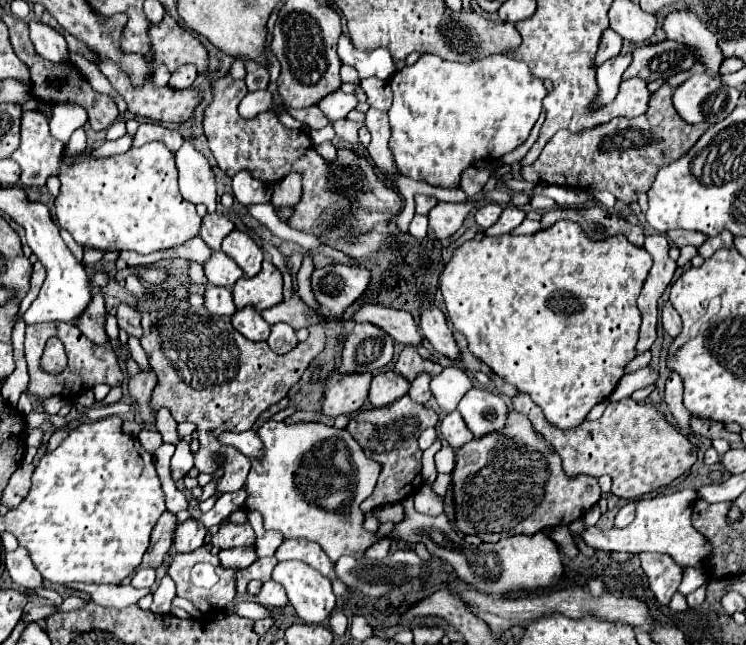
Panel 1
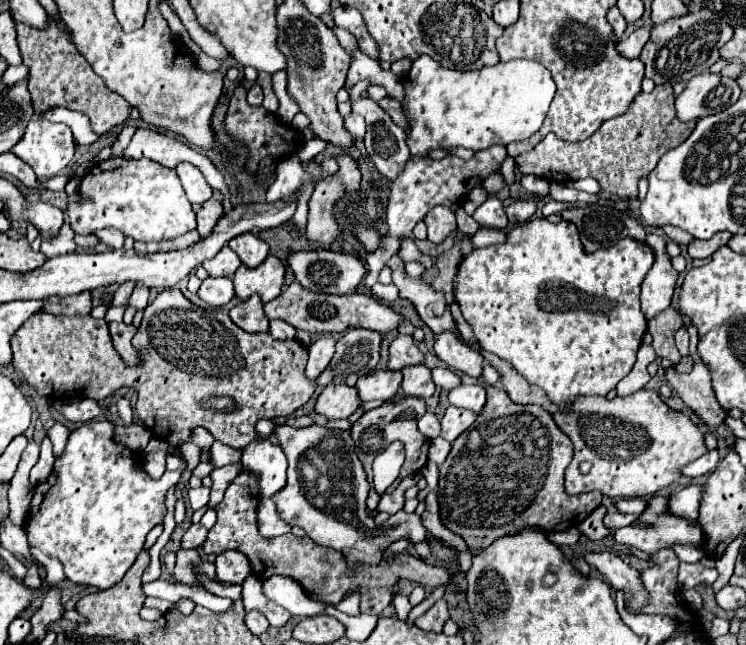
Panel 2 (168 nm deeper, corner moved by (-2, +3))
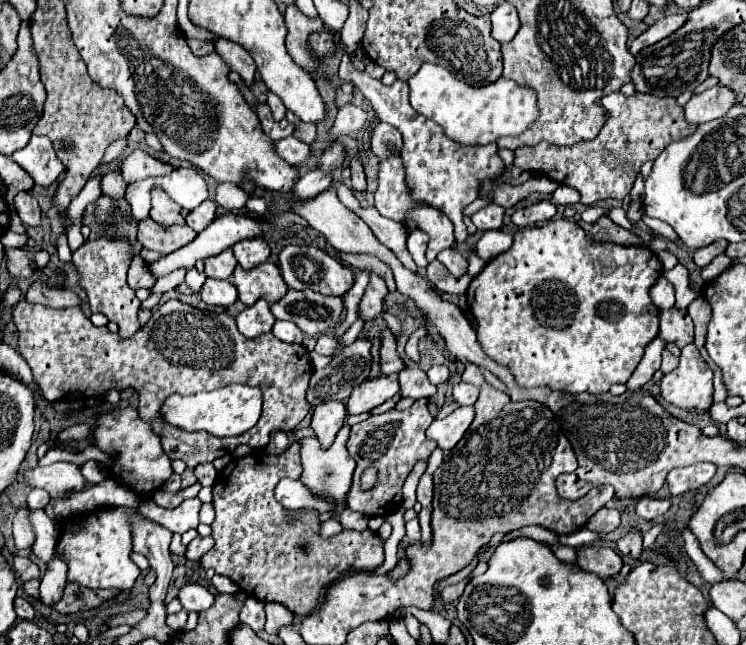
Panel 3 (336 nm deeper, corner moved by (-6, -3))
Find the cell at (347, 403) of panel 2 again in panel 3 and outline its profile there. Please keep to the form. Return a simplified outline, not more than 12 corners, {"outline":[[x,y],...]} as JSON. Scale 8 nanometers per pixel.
{"outline":[[345,402],[315,406],[311,428],[331,446],[347,418]]}

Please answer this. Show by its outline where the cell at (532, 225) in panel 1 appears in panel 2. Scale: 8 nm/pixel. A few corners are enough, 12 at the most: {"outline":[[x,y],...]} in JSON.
{"outline":[[489,196],[473,214],[479,226],[505,228],[499,198]]}

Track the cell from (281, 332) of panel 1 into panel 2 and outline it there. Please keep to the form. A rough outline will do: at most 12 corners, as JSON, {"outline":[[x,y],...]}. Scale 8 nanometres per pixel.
{"outline":[[271,320],[271,336],[295,338],[295,328],[283,320]]}

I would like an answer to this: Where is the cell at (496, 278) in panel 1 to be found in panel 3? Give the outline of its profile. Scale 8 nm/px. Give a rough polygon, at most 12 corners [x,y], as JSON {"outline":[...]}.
{"outline":[[521,228],[471,280],[523,388],[603,394],[657,336],[645,246]]}

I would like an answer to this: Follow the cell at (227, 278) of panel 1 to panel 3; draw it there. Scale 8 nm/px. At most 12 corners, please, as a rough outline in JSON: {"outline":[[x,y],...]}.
{"outline":[[233,250],[205,260],[209,278],[231,278],[237,260]]}

